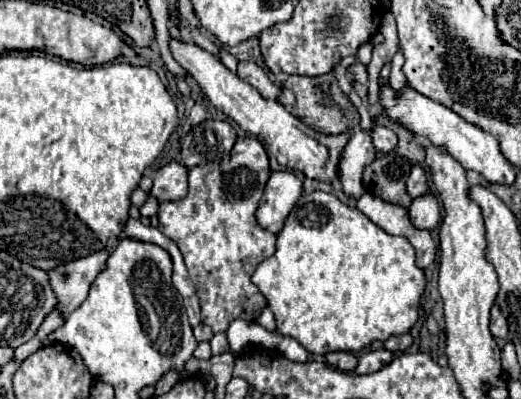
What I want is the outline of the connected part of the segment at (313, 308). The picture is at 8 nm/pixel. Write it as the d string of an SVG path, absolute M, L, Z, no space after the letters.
M313 191L309 195L303 195L297 205L293 207L293 211L289 213L283 229L277 235L277 251L267 257L253 273L253 283L259 287L259 291L265 295L269 309L275 315L277 321L277 331L285 337L293 337L295 341L299 341L309 353L317 353L317 355L325 355L331 351L351 351L357 353L361 349L365 349L367 345L371 345L373 341L387 341L391 335L401 335L407 333L419 319L419 301L421 295L425 291L425 271L421 267L417 267L415 263L415 249L413 245L405 239L405 237L395 237L389 235L387 231L383 231L379 225L371 223L359 209L349 207L345 203L341 203L335 195L331 193L323 193L323 191Z

